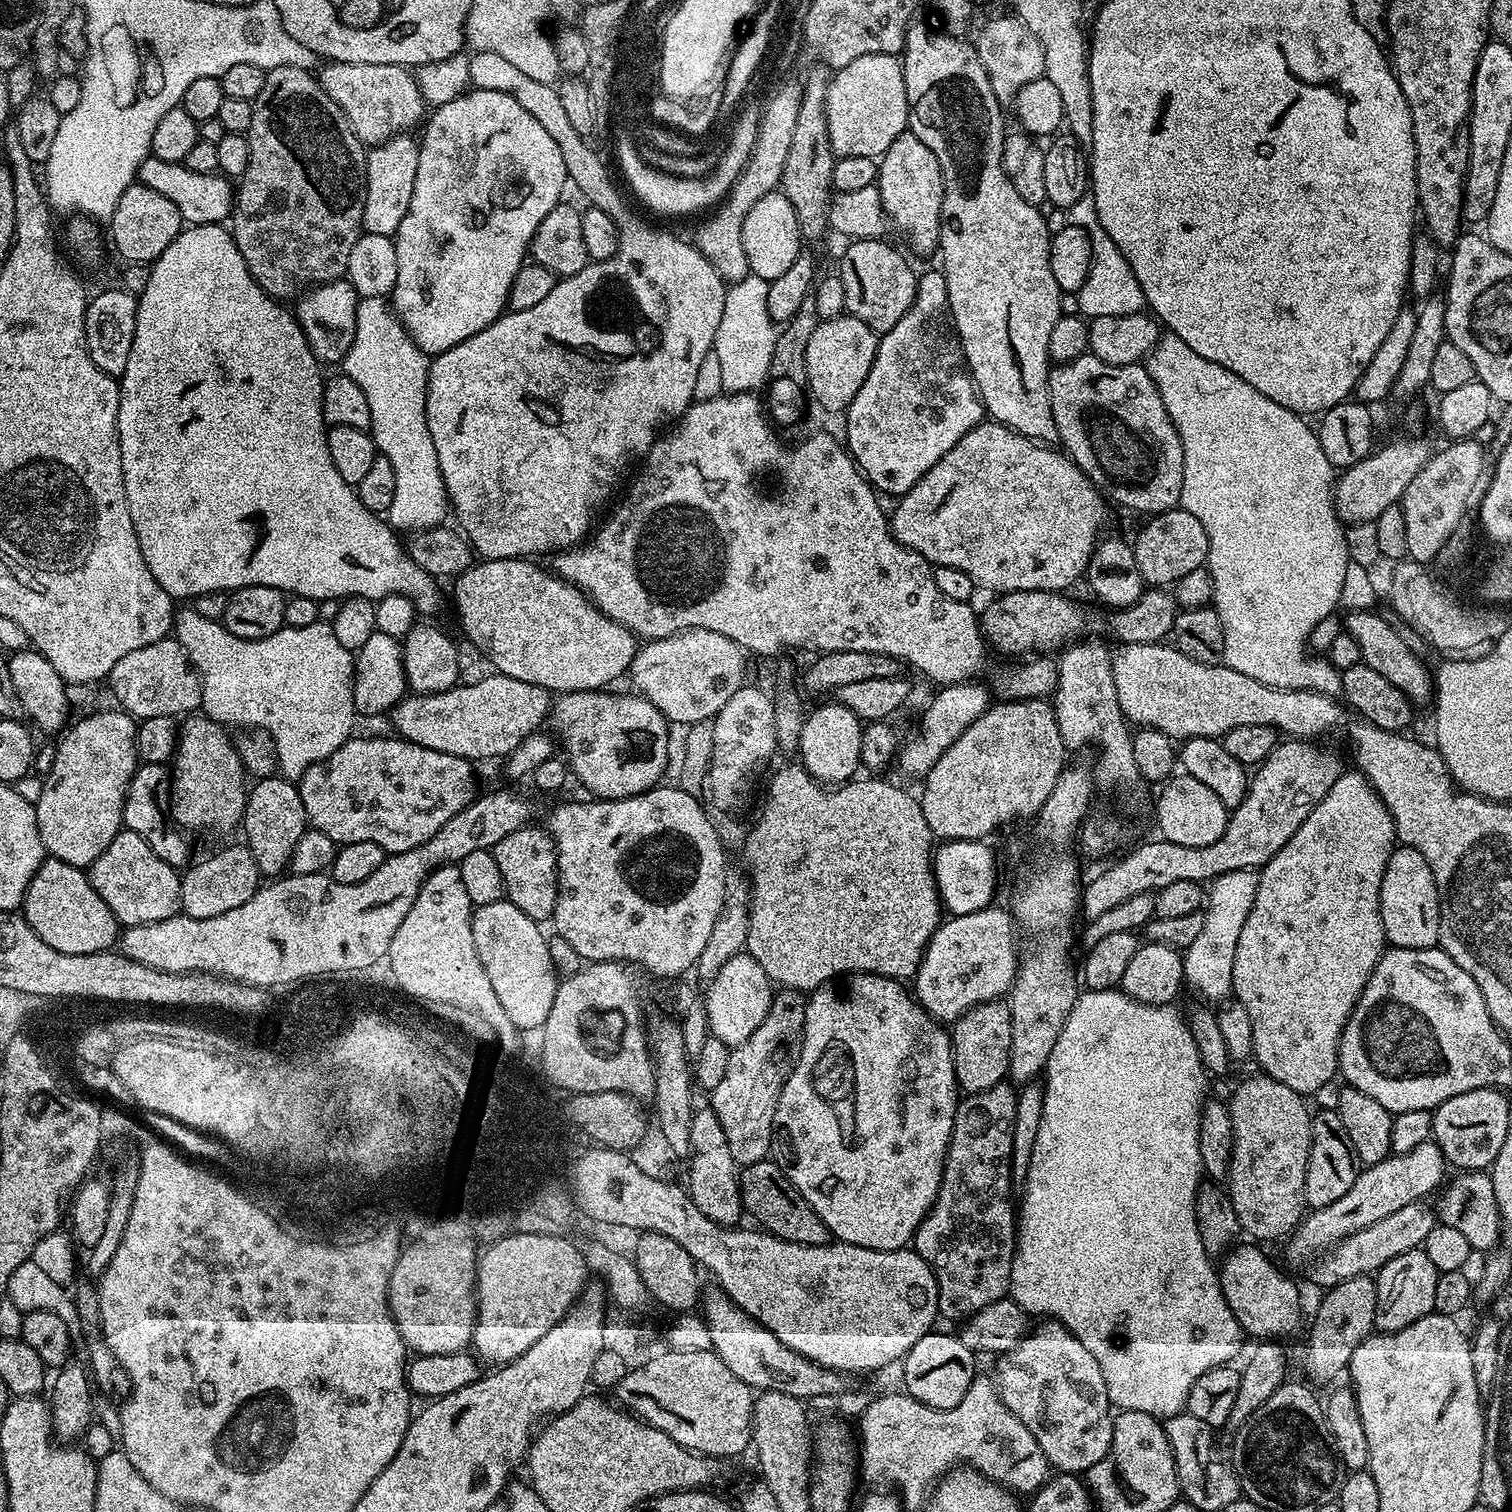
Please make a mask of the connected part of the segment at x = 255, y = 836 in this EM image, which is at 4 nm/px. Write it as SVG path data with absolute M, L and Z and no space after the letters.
M279 774L266 776L255 781L248 790L248 801L244 807L244 818L242 821L243 839L248 849L254 854L254 862L258 862L258 870L268 878L276 878L288 868L290 858L294 854L294 846L298 846L298 838L309 827L308 815L302 806L300 789L291 780L285 780Z

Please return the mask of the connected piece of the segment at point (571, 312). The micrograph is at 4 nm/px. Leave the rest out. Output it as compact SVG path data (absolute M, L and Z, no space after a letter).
M475 52L468 57L470 62L470 85L473 89L498 90L502 94L510 94L545 128L546 134L558 142L558 151L562 154L562 162L566 162L566 174L569 181L580 187L582 195L593 208L603 210L614 218L620 237L614 254L605 260L593 260L578 274L557 279L556 285L538 302L538 306L530 306L530 310L508 310L499 316L486 330L478 330L466 342L458 342L450 350L441 352L428 366L428 385L426 385L426 426L430 426L430 438L434 438L434 451L438 453L438 466L442 470L444 488L448 492L448 502L451 511L456 512L456 520L463 535L474 549L477 557L486 560L511 560L513 558L536 558L539 552L555 554L569 548L577 547L589 539L596 515L600 507L612 496L616 483L624 476L624 471L632 463L648 455L653 444L660 439L662 433L673 422L688 411L693 403L694 381L702 366L702 358L713 351L715 332L722 321L723 304L726 302L726 282L714 270L714 266L696 248L695 243L683 240L664 228L655 228L648 220L643 220L632 209L633 201L620 193L618 185L612 181L612 172L604 165L604 160L587 144L585 137L574 130L566 110L562 106L559 91L546 82L538 82L530 78L511 62L506 62L499 54Z

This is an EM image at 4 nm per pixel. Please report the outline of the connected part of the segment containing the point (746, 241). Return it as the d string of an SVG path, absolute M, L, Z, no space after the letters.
M777 190L766 194L755 206L750 206L746 214L746 222L742 222L742 246L746 249L746 262L751 275L771 282L774 278L782 278L796 259L802 255L802 237L798 218L794 214L794 206Z

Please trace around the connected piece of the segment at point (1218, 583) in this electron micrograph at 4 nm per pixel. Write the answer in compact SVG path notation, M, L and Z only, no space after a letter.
M1171 334L1161 335L1159 342L1153 346L1152 352L1146 357L1146 367L1150 374L1150 378L1154 378L1154 386L1158 386L1158 392L1162 394L1166 412L1170 414L1170 418L1178 430L1178 438L1182 442L1182 454L1184 457L1182 458L1182 494L1180 495L1179 507L1185 508L1190 514L1194 514L1194 518L1198 518L1198 522L1202 522L1202 526L1206 530L1206 538L1208 539L1208 562L1206 571L1212 578L1211 603L1214 605L1218 618L1222 622L1222 634L1226 638L1224 663L1227 664L1228 667L1238 670L1238 674L1246 674L1246 678L1254 678L1258 682L1262 682L1271 688L1311 688L1313 690L1319 690L1322 694L1326 694L1333 698L1339 697L1342 693L1342 682L1340 681L1341 669L1335 668L1327 659L1321 658L1316 654L1309 654L1306 651L1309 647L1308 639L1310 638L1311 631L1314 630L1314 626L1331 612L1337 611L1338 605L1340 604L1340 595L1342 594L1342 582L1345 581L1346 568L1350 561L1350 555L1348 555L1348 540L1344 537L1346 528L1340 517L1336 514L1336 505L1332 503L1334 469L1332 463L1326 458L1326 454L1322 454L1319 435L1317 435L1313 429L1312 432L1308 429L1308 424L1304 421L1307 419L1305 419L1303 415L1291 412L1286 406L1278 406L1278 402L1266 398L1266 394L1258 394L1258 390L1254 390L1254 386L1250 386L1250 382L1242 382L1242 378L1238 378L1238 374L1226 370L1226 366L1218 366L1218 362L1210 362L1208 359L1202 358L1202 354L1194 354L1194 350L1190 350L1190 346L1186 346L1186 342L1182 342L1182 338L1178 338L1177 336Z

